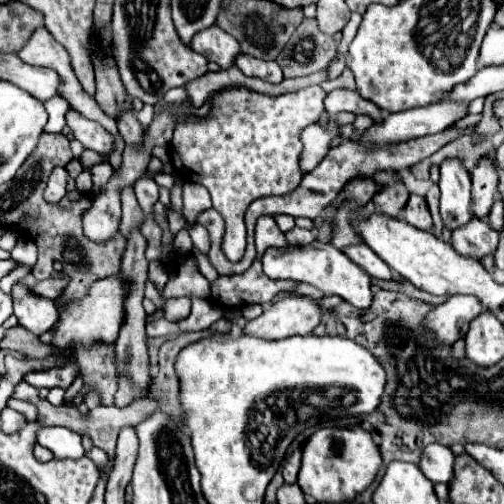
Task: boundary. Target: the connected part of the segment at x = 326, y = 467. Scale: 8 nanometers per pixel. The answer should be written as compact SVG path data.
M329 427L315 431L303 447L299 487L305 495L315 497L321 503L341 503L359 495L375 479L381 467L381 455L371 439L371 433L355 427Z

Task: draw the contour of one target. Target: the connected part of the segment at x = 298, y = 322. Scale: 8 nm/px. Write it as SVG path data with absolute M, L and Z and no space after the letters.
M287 295L285 299L265 309L257 319L247 321L241 333L271 341L293 335L309 335L321 323L321 315L321 307L311 299Z

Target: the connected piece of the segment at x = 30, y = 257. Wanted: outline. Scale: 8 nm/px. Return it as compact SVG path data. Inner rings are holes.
M19 239L19 243L17 243L15 249L11 251L11 259L13 259L13 261L21 261L21 263L33 267L35 261L37 261L35 243L31 243L29 239Z

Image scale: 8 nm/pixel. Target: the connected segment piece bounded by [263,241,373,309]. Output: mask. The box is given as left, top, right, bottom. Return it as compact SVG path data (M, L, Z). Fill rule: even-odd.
M313 241L305 247L269 249L263 255L263 271L271 279L293 279L297 283L309 283L325 295L337 295L357 309L369 309L373 301L371 277L363 269L359 269L359 265L355 265L343 251L337 251L331 243Z

